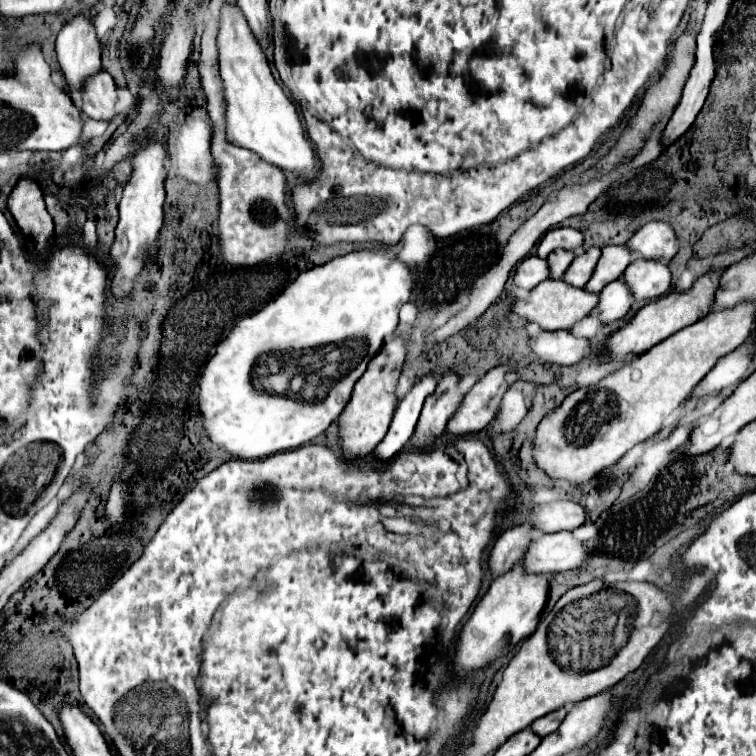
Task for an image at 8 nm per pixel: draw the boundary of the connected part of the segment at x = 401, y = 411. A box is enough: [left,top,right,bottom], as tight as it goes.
[374,376,438,462]

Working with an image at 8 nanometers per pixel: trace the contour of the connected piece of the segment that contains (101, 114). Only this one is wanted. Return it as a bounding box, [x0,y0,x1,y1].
[82,70,116,120]

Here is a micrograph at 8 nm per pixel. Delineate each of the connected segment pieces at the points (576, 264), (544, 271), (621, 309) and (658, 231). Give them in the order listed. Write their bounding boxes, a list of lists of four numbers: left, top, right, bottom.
[[562,248,600,288],[514,256,548,290],[590,280,632,324],[626,222,678,262]]

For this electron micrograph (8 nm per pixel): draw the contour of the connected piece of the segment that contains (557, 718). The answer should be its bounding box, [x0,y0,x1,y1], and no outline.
[530,708,566,738]

